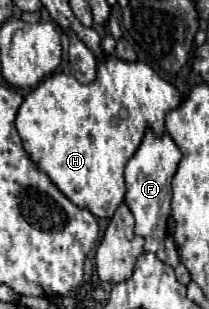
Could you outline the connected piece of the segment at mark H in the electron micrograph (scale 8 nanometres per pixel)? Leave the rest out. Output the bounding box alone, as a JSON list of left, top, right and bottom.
[17,56,181,218]

